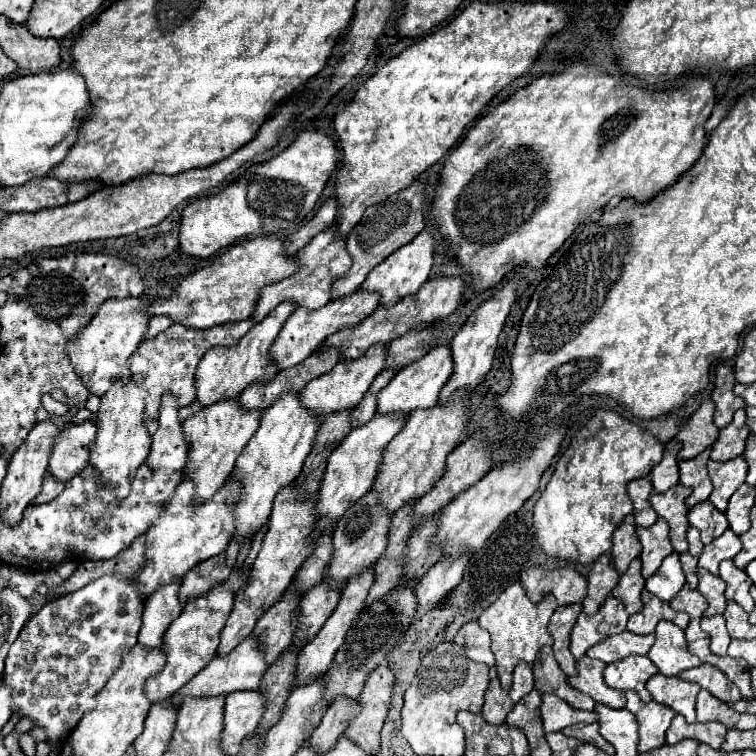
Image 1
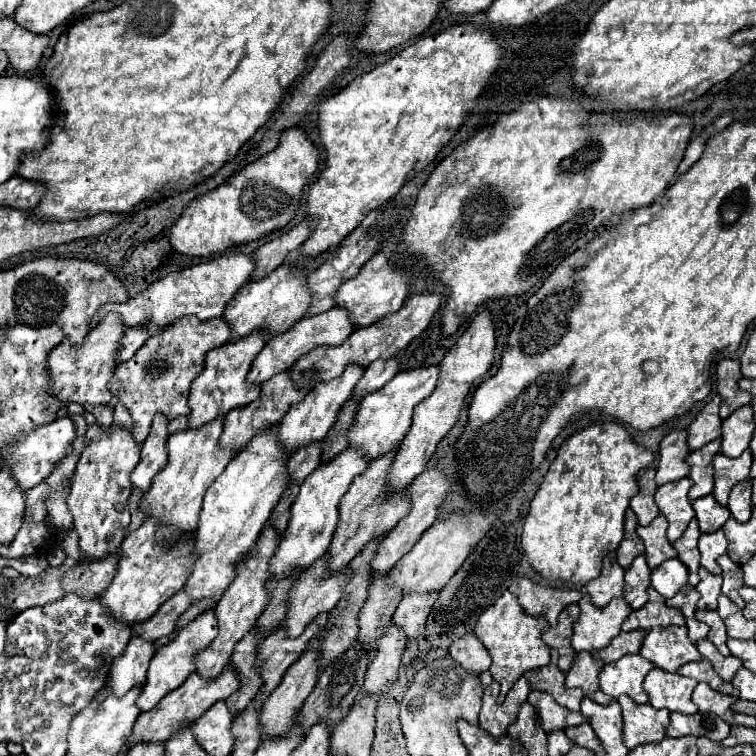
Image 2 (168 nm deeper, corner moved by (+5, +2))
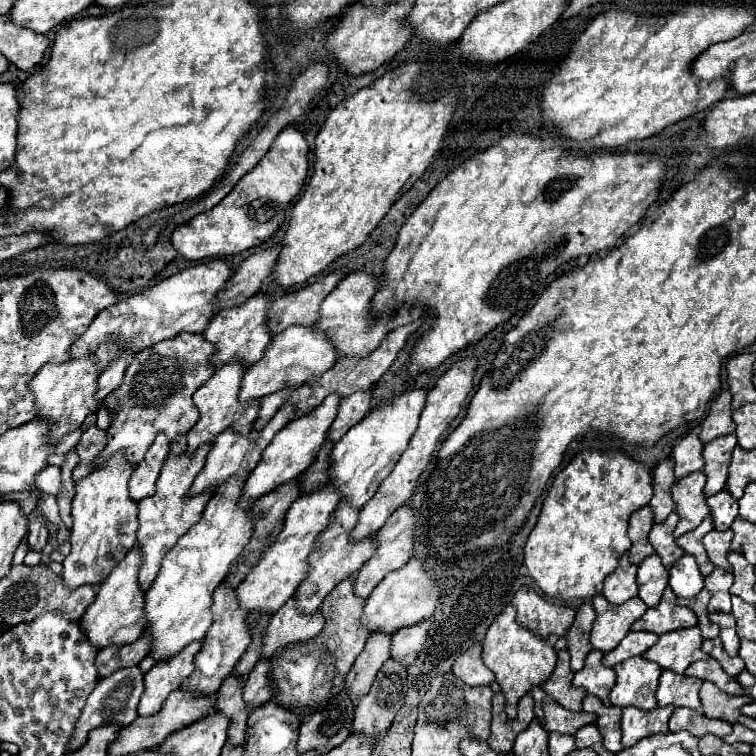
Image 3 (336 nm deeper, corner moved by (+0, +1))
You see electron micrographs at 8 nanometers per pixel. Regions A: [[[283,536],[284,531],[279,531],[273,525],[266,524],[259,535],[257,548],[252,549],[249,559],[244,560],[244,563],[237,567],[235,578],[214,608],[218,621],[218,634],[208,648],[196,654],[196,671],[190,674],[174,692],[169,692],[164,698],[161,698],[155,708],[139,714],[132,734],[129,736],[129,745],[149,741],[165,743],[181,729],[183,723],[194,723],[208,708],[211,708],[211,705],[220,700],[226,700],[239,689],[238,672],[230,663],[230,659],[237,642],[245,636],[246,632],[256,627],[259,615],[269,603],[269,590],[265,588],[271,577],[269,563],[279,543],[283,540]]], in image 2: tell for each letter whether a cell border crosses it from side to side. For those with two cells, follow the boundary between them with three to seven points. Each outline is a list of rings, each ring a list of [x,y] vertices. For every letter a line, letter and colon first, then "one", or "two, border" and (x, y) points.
A: two, border (229, 663), (217, 675), (209, 679), (195, 671)

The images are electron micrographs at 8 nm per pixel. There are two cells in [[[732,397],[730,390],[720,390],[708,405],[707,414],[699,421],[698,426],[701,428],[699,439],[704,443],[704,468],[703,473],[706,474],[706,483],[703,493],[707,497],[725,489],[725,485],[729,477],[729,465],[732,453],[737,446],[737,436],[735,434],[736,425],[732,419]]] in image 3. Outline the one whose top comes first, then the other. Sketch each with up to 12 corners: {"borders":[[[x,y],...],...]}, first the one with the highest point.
{"borders":[[[720,390],[699,421],[706,444],[735,433],[730,390]],[[735,433],[704,444],[707,497],[725,489]]]}

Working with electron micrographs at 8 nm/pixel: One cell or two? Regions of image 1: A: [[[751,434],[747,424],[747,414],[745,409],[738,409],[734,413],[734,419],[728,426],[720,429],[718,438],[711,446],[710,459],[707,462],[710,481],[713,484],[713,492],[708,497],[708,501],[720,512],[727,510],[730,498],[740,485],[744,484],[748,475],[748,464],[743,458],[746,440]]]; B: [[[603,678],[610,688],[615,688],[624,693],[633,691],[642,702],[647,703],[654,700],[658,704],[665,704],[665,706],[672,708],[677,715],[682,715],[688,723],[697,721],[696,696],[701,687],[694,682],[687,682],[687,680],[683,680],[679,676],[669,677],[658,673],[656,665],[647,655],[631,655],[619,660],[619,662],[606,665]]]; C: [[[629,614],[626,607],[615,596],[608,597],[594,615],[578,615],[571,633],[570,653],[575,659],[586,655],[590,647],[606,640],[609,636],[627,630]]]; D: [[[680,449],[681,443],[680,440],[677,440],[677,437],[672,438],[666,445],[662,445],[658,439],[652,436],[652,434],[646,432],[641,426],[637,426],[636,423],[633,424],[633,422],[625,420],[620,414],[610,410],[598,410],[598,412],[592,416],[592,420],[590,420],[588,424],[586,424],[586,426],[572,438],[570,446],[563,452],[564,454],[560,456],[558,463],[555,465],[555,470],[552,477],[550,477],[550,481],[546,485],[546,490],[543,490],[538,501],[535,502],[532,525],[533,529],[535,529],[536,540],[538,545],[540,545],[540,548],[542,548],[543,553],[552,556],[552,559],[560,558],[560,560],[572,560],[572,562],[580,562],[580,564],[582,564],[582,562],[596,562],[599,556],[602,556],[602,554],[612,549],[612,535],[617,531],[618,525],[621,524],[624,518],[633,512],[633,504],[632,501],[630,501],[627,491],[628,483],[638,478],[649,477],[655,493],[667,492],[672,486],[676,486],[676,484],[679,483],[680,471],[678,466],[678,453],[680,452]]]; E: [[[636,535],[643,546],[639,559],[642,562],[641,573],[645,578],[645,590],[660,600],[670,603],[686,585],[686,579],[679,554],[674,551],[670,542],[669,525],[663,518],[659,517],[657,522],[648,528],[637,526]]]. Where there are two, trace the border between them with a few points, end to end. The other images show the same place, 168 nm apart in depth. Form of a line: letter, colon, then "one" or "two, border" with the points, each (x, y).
A: two, border (742, 455), (740, 454), (727, 461), (710, 459)
B: two, border (657, 673), (646, 682), (646, 689), (652, 699)
C: one
D: two, border (663, 445), (662, 457), (649, 472), (649, 476)
E: two, border (674, 552), (659, 566), (645, 579)

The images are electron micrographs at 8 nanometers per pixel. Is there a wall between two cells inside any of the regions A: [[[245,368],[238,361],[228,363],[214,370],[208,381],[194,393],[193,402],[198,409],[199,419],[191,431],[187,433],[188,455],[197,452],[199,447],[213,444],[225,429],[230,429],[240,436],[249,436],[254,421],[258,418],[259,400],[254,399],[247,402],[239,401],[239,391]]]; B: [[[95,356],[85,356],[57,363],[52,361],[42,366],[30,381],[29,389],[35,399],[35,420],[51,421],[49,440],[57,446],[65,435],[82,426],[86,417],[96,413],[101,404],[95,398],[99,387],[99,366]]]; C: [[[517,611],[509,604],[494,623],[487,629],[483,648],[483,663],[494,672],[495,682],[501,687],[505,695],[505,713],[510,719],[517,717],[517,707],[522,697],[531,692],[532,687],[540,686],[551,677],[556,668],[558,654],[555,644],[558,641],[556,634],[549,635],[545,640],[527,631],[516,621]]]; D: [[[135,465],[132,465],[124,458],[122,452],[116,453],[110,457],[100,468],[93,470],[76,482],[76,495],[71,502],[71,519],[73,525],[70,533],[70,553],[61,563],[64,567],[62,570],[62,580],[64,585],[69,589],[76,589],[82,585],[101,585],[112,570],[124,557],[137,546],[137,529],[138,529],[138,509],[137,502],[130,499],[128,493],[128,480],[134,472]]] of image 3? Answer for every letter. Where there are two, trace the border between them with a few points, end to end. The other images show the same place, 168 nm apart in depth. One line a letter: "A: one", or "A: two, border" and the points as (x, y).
A: one
B: one
C: one
D: one

